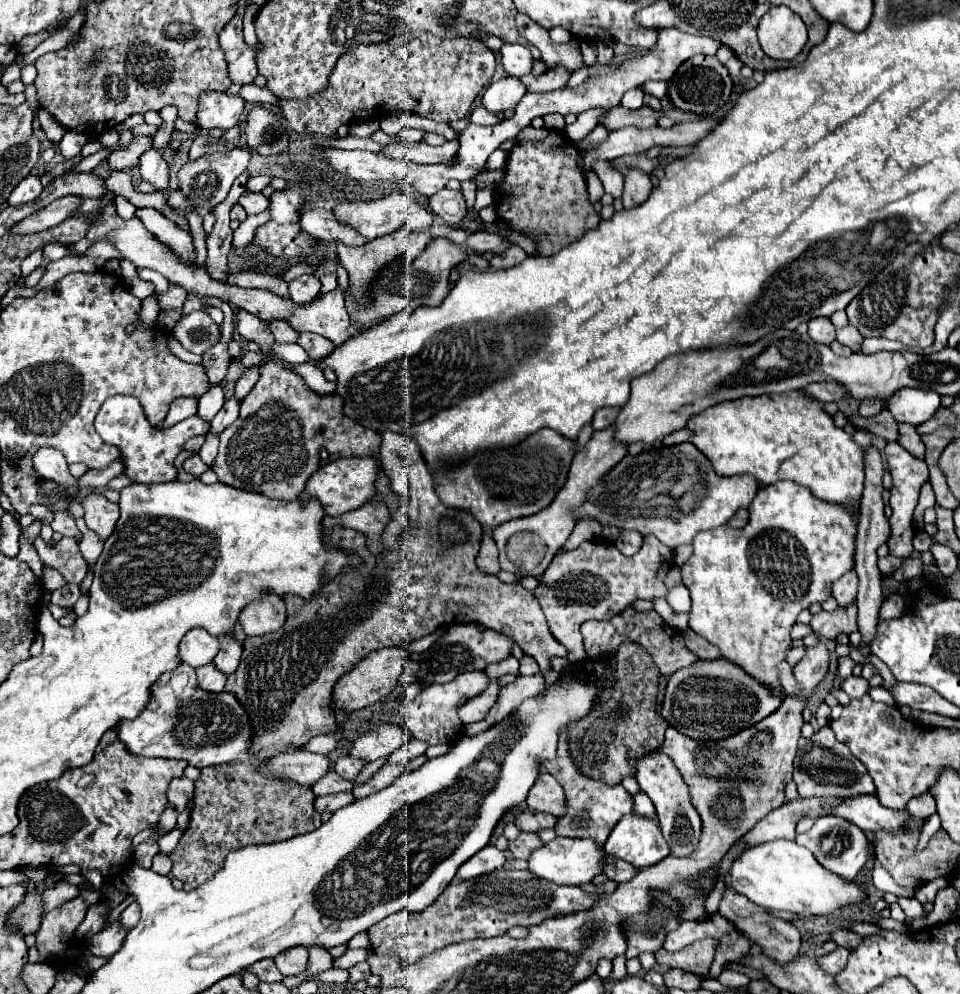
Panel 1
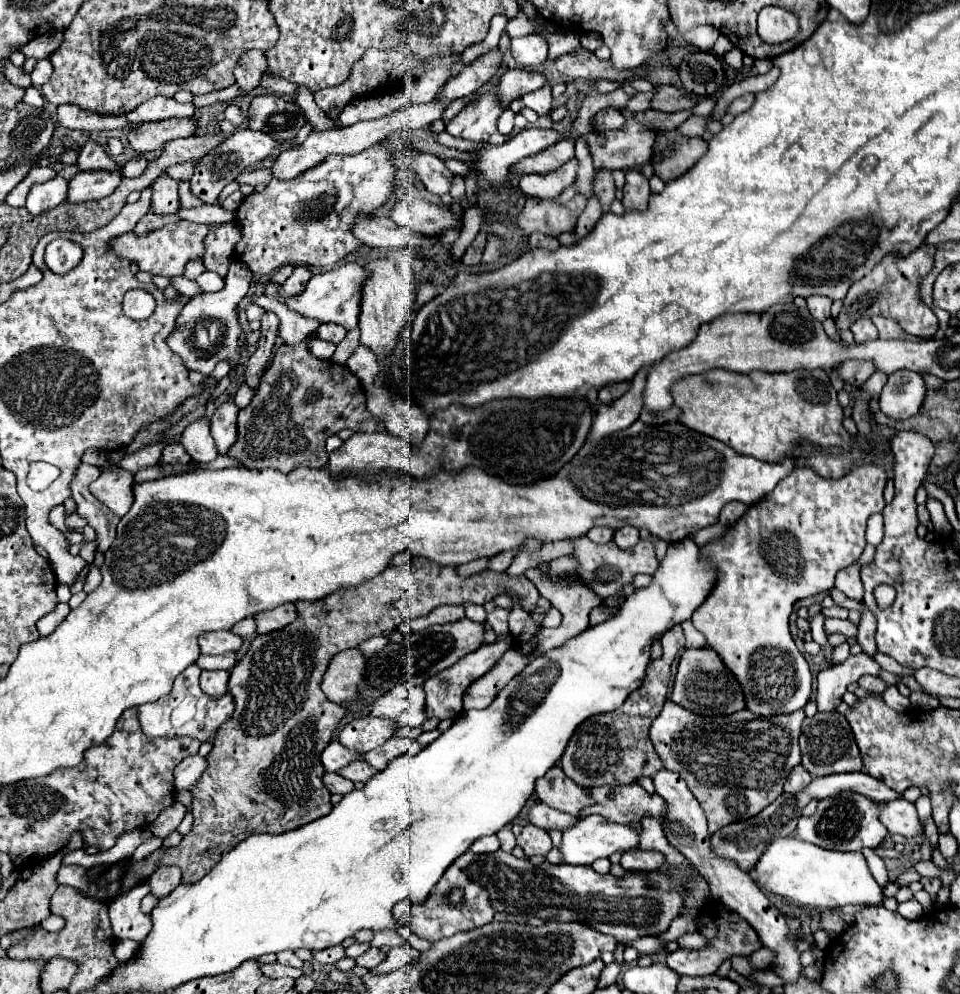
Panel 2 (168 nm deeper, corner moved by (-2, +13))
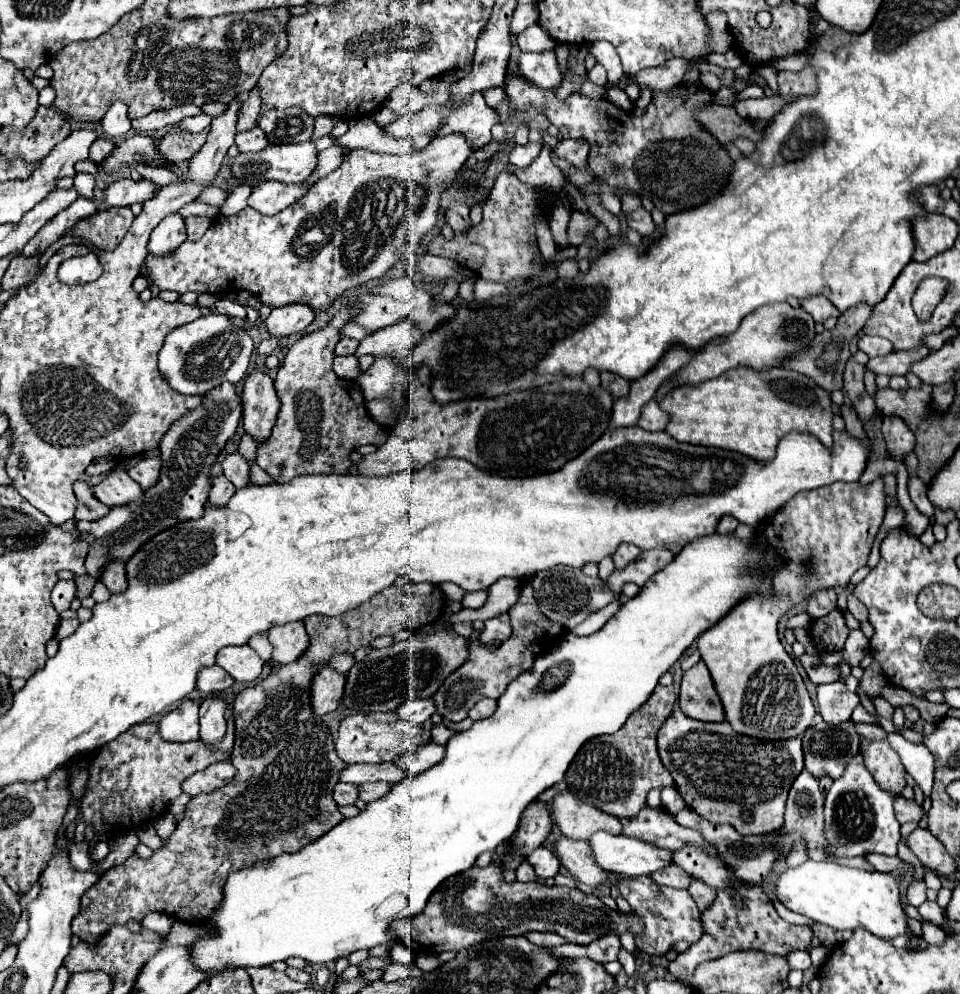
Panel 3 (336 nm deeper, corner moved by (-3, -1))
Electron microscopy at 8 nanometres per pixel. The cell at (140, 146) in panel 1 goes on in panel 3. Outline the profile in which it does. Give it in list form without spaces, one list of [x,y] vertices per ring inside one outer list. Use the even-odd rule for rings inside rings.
[[[172,128],[162,140],[160,140],[160,150],[170,158],[178,162],[188,162],[206,142],[208,136],[208,128],[204,128],[198,134],[186,132],[182,128]]]

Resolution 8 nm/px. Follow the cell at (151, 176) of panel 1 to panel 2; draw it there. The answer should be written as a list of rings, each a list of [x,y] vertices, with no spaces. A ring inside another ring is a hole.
[[[161,172],[159,178],[155,178],[155,182],[151,184],[151,208],[155,214],[173,214],[179,208],[179,200],[177,200],[177,182]]]

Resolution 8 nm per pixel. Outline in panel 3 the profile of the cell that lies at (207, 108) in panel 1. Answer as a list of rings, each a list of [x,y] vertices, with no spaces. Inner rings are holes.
[[[256,126],[252,132],[236,134],[236,146],[240,152],[260,152],[268,146],[268,138],[262,136],[262,130]]]

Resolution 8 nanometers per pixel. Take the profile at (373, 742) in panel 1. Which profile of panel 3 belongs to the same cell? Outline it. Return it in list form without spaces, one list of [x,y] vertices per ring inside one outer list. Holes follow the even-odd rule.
[[[420,698],[420,700],[408,700],[404,704],[400,704],[398,714],[402,720],[408,720],[412,724],[422,726],[426,720],[430,720],[430,716],[436,712],[436,704],[434,698]]]

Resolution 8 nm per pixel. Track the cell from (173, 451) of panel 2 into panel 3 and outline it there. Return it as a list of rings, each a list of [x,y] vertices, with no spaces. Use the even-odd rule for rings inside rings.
[[[142,458],[134,468],[128,470],[130,478],[134,478],[142,488],[150,488],[156,484],[156,476],[160,476],[160,458]]]

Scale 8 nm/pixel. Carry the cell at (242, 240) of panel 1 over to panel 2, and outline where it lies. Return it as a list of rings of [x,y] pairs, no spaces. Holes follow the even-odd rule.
[[[235,222],[229,224],[209,224],[209,232],[205,236],[205,258],[203,264],[207,270],[225,276],[229,264],[235,260],[235,246],[241,238],[239,226]]]

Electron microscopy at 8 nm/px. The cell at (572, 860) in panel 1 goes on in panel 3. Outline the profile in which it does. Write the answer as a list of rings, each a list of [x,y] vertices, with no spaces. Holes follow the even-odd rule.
[[[596,832],[590,838],[590,846],[598,866],[624,876],[650,876],[672,864],[670,850],[624,834],[612,836],[608,832]]]

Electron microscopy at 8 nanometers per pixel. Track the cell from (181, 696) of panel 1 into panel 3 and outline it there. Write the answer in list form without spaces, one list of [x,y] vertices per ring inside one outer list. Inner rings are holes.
[[[192,700],[182,702],[174,712],[158,722],[158,728],[162,738],[170,742],[198,740],[198,704]]]

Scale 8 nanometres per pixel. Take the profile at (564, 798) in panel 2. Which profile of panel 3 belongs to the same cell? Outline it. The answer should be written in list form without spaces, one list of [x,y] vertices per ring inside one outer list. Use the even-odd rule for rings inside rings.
[[[562,792],[552,802],[552,818],[560,832],[572,840],[590,840],[592,834],[604,830],[610,834],[622,834],[622,822],[616,816],[582,804],[570,792]]]

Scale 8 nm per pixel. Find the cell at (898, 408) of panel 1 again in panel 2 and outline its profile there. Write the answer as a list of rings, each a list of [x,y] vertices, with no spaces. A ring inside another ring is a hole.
[[[899,370],[899,374],[891,374],[883,392],[879,396],[881,412],[895,420],[905,420],[919,412],[927,396],[927,386],[921,374]]]

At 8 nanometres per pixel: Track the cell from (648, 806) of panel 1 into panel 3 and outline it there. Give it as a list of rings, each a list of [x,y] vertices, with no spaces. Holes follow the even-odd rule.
[[[692,880],[692,884],[690,884],[688,892],[690,892],[690,894],[692,894],[692,898],[696,900],[696,904],[698,904],[700,912],[704,912],[704,910],[712,904],[712,900],[716,898],[716,890],[714,890],[714,888],[710,888],[708,884],[704,886],[700,880]]]

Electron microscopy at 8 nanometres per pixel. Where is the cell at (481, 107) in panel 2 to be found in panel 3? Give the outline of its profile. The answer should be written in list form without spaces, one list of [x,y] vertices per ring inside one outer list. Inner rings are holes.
[[[448,134],[448,136],[436,136],[432,138],[432,142],[424,148],[424,150],[416,150],[416,152],[410,152],[410,154],[378,154],[378,152],[370,152],[370,150],[364,150],[364,148],[356,148],[352,150],[352,154],[344,160],[344,164],[334,170],[332,174],[328,174],[326,178],[322,178],[312,190],[308,190],[306,196],[302,196],[296,204],[288,206],[284,212],[278,212],[276,216],[264,216],[260,212],[256,212],[254,208],[244,208],[240,210],[238,214],[234,216],[218,216],[212,226],[208,228],[208,232],[200,238],[200,240],[194,240],[194,242],[184,242],[172,256],[170,260],[152,260],[152,256],[146,258],[146,264],[148,264],[148,270],[150,270],[150,280],[160,288],[160,290],[174,290],[178,294],[184,294],[184,292],[196,292],[196,294],[224,294],[224,292],[240,292],[240,290],[248,290],[252,294],[256,294],[258,298],[262,298],[262,302],[270,308],[280,308],[280,306],[286,306],[286,304],[306,304],[314,310],[326,310],[328,306],[332,306],[338,298],[350,294],[350,292],[356,292],[360,286],[364,286],[366,282],[370,280],[376,280],[380,276],[384,276],[392,266],[396,266],[396,262],[400,260],[396,250],[404,244],[412,244],[412,246],[418,246],[418,240],[410,236],[410,230],[412,230],[412,220],[408,220],[410,212],[414,210],[416,214],[424,214],[424,234],[430,232],[436,224],[436,218],[438,218],[438,212],[440,212],[440,200],[442,200],[442,194],[446,192],[446,188],[456,180],[456,174],[458,170],[464,166],[466,158],[472,154],[472,148],[468,146],[468,140],[464,140],[460,134]]]

